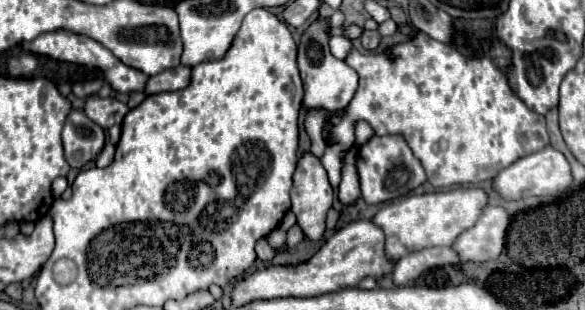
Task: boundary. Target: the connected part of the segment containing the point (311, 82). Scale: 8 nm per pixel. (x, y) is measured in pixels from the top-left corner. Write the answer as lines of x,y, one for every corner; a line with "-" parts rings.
313,20
301,38
299,44
299,52
297,52
297,64
299,64
299,72
301,72
301,80
303,80
303,88
305,88
305,96
303,96
303,104
309,110
317,110
323,108
327,114
345,110
347,104
351,102
355,90
357,90
357,72
345,62
345,60
337,60
331,52
329,52
329,36
327,36
327,22
319,22

